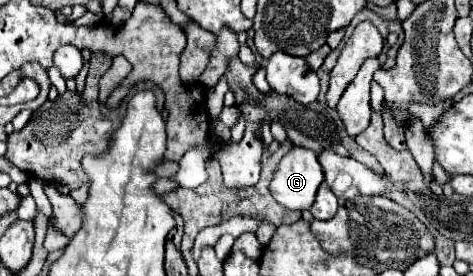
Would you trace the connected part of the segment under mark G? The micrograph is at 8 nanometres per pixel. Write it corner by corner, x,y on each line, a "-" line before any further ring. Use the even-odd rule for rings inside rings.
293,147
279,163
271,181
271,195
287,209
305,211
313,205
323,171
317,155
303,147

